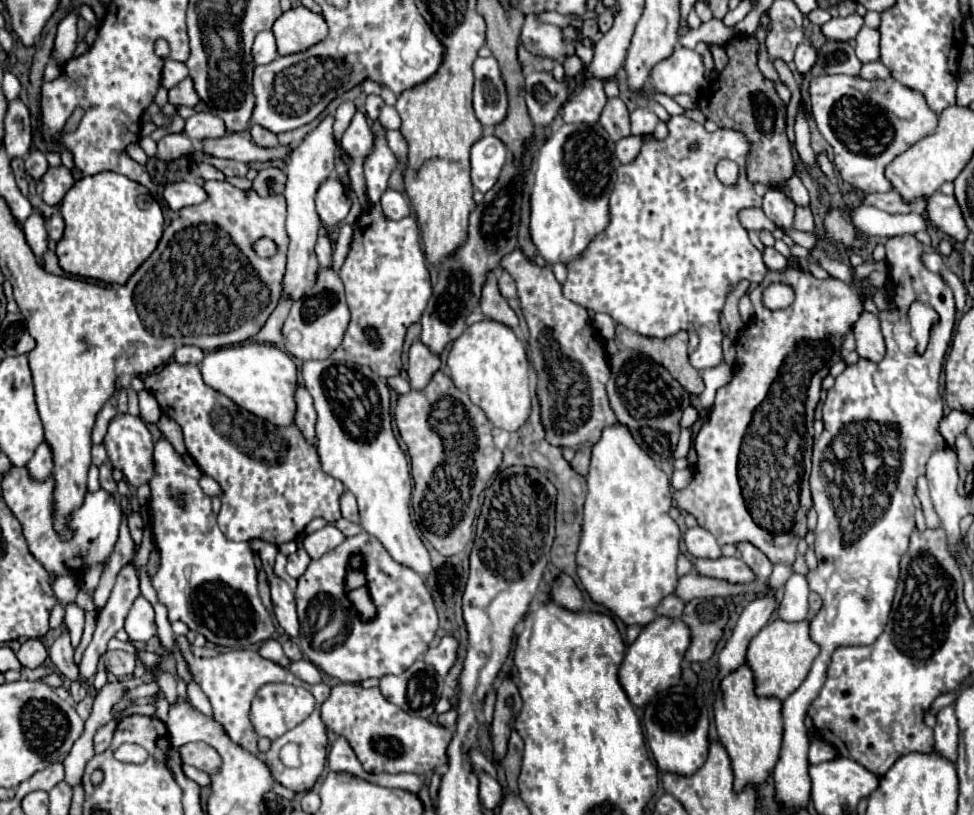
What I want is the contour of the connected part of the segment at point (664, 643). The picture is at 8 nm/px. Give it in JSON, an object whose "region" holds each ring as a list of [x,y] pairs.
{"region":[[[657,616],[655,622],[645,626],[639,638],[627,648],[625,660],[619,668],[619,680],[629,700],[635,706],[645,706],[657,692],[675,686],[681,680],[681,660],[691,644],[691,630],[681,618]]]}

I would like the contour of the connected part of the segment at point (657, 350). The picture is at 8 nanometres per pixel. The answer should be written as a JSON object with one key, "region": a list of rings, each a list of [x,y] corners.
{"region":[[[617,326],[615,338],[621,346],[631,350],[649,354],[655,362],[665,366],[671,376],[693,396],[703,392],[703,380],[699,372],[687,360],[687,332],[681,330],[669,338],[645,338],[641,334],[633,334],[625,326]]]}

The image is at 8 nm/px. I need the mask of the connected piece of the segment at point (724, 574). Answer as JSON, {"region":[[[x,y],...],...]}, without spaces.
{"region":[[[717,558],[717,560],[695,560],[695,570],[701,576],[711,576],[711,578],[721,578],[733,584],[745,584],[755,578],[755,574],[747,568],[747,564],[739,558]]]}

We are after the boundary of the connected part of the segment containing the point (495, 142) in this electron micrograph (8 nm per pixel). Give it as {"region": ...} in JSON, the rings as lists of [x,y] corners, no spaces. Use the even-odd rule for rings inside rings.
{"region":[[[483,136],[471,148],[471,182],[479,192],[487,192],[499,178],[507,158],[507,148],[497,136]]]}

